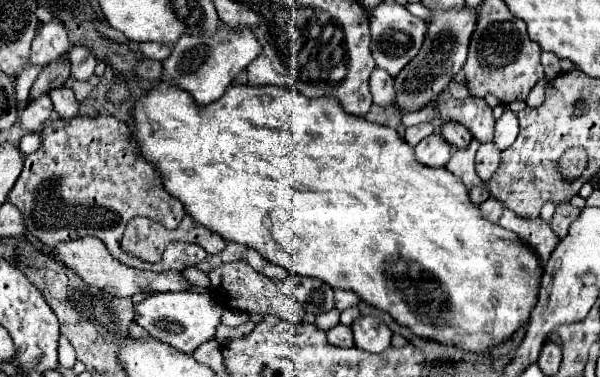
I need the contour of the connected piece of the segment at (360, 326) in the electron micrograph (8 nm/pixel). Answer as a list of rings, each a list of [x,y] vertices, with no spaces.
[[[360,316],[352,324],[352,330],[354,330],[356,348],[360,350],[384,352],[390,346],[390,338],[392,338],[390,328],[374,316]]]

